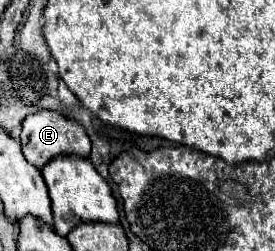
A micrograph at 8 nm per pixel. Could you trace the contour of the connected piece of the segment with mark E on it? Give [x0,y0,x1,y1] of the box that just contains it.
[22,112,90,168]

